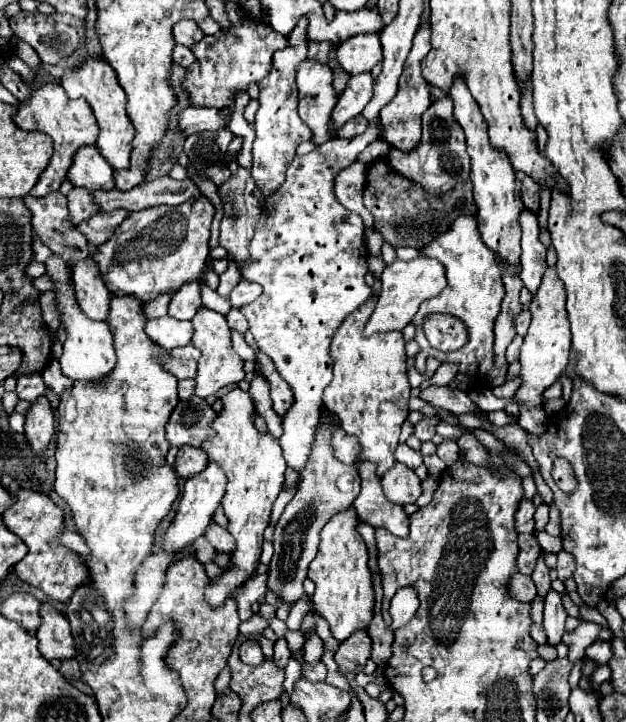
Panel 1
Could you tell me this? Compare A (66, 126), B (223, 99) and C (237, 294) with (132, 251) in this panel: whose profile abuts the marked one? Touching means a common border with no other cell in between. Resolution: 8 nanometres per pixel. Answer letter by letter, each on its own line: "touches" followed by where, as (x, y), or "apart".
A: apart
B: apart
C: apart

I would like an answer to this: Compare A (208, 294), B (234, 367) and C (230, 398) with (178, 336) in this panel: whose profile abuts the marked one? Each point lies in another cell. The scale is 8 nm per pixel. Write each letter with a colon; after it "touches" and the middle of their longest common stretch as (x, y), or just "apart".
A: apart
B: touches (193, 331)
C: apart

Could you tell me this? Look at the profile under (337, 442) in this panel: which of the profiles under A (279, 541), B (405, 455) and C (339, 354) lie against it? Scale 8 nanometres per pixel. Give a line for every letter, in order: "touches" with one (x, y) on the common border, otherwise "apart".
A: touches (334, 455)
B: apart
C: touches (355, 439)

